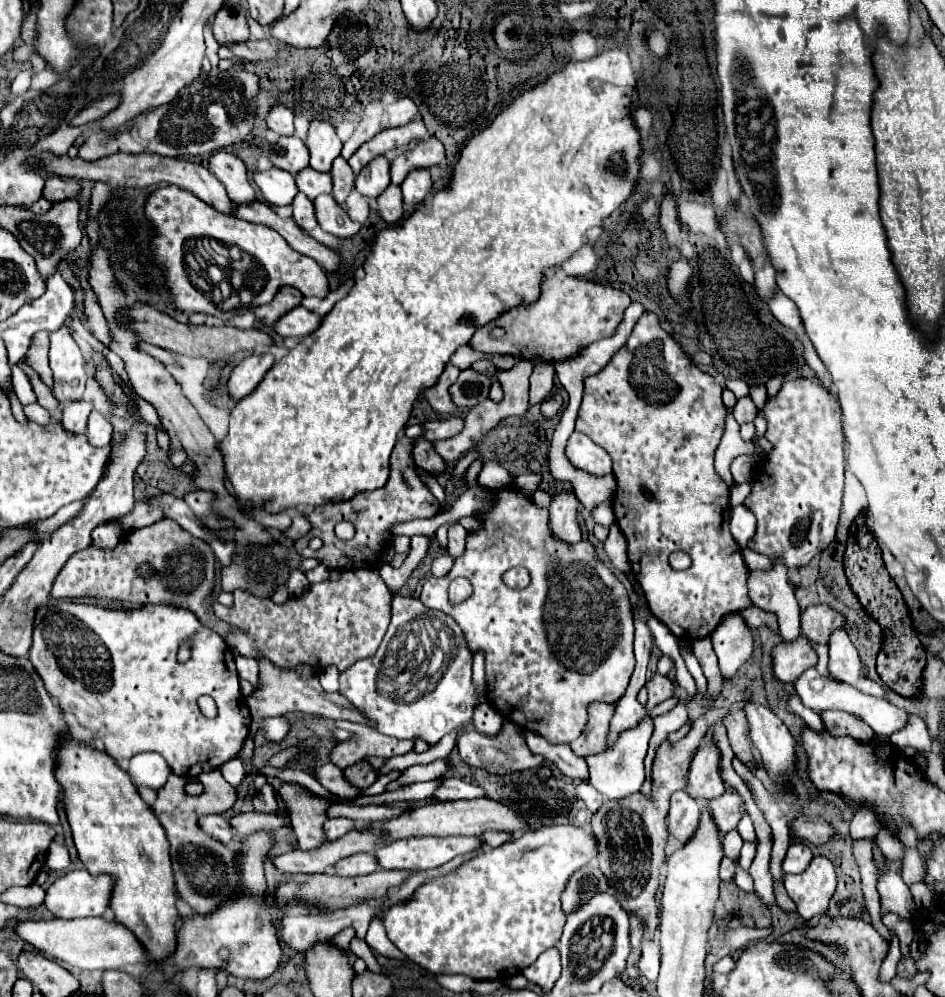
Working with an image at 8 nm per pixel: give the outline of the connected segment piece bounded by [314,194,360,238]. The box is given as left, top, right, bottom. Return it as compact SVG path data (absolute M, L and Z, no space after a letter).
M330 194L318 196L314 200L314 208L316 208L318 226L328 234L334 234L338 238L350 238L360 230L360 224L352 222Z

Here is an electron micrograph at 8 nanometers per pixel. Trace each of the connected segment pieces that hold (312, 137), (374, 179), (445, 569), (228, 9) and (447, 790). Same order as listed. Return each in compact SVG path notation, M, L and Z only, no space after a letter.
M314 120L310 124L306 146L310 150L310 168L318 172L330 172L334 158L340 156L342 142L328 122Z
M384 156L370 162L370 166L366 166L366 170L362 170L362 174L356 176L356 190L368 198L378 198L388 188L388 184L390 162Z
M438 554L432 562L431 573L436 577L442 577L448 574L452 568L454 560L450 554Z
M224 2L222 10L216 14L212 22L212 32L218 44L232 46L232 44L246 42L250 38L246 16L248 16L248 10L242 4Z
M456 776L444 778L442 786L434 792L432 798L436 800L472 800L472 798L484 798L486 792L484 788L476 784L468 784Z

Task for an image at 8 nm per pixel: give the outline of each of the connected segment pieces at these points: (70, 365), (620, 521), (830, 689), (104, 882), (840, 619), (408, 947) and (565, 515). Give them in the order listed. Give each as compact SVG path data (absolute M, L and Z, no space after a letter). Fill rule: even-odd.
M64 326L50 334L50 368L54 374L54 398L60 404L82 400L86 384L84 358Z
M644 312L626 344L598 374L584 380L584 398L576 420L576 430L590 436L612 456L616 478L612 508L616 524L628 540L632 572L646 594L650 612L676 638L684 640L710 636L724 614L752 604L746 590L748 568L728 526L728 486L714 470L714 452L720 444L726 416L720 394L722 386L684 354L680 344L662 328L658 316ZM678 550L692 558L692 566L682 572L668 564L668 556Z
M810 668L806 670L794 684L794 690L796 694L802 698L802 704L812 708L814 712L822 714L826 710L844 710L844 712L850 712L850 714L856 714L860 716L876 734L894 734L896 730L902 730L908 726L908 720L910 720L910 712L904 710L904 708L898 708L890 702L886 702L884 698L876 698L876 696L868 696L868 694L862 694L858 692L854 686L850 684L836 684L834 680L828 680L824 676L820 676L816 672L816 668Z
M72 870L46 888L44 906L54 918L102 916L112 890L110 876L90 876L88 870Z
M828 604L808 606L800 614L800 622L802 622L802 636L814 644L828 644L832 632L850 630L848 618Z
M566 824L528 830L524 836L512 838L502 846L472 858L454 874L440 876L430 884L420 886L412 898L394 904L384 912L384 928L390 942L406 958L432 974L464 974L472 980L510 978L528 968L542 952L558 944L566 922L566 914L562 914L560 908L560 894L566 886L566 878L596 856L598 840L582 826Z
M562 490L552 496L550 504L550 528L558 538L564 542L580 542L582 540L582 530L578 524L578 498L574 490Z

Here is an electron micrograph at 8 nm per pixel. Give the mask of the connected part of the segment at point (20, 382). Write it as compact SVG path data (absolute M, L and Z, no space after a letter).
M17 365L12 368L12 384L15 394L23 406L37 402L28 377Z

